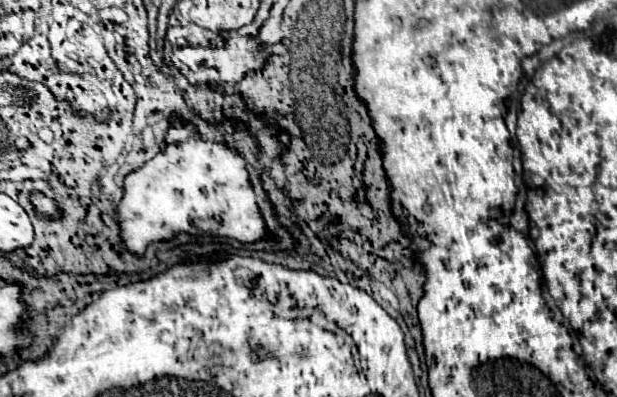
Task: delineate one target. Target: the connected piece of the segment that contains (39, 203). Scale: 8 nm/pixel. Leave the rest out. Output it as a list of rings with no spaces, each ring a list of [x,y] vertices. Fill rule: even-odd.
[[[32,190],[32,192],[28,194],[28,200],[30,200],[30,204],[34,206],[38,218],[54,220],[54,218],[62,218],[62,214],[64,214],[60,202],[54,200],[54,198],[50,198],[50,196],[46,196],[46,194],[40,192],[40,190]]]

